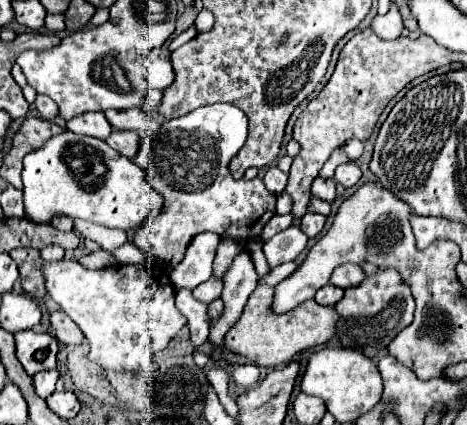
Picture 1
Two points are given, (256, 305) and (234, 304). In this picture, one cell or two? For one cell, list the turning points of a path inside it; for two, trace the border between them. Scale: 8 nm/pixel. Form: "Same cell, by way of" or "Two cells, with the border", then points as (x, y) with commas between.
Two cells, with the border (221, 347), (225, 334), (239, 320), (249, 296), (251, 296), (258, 285)

